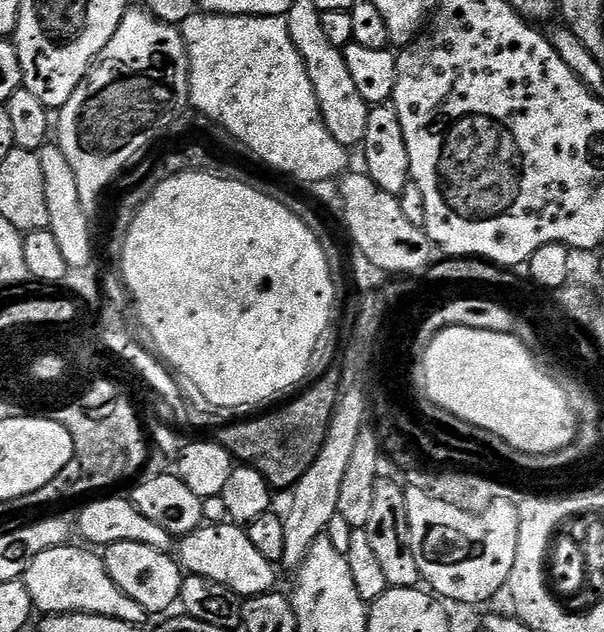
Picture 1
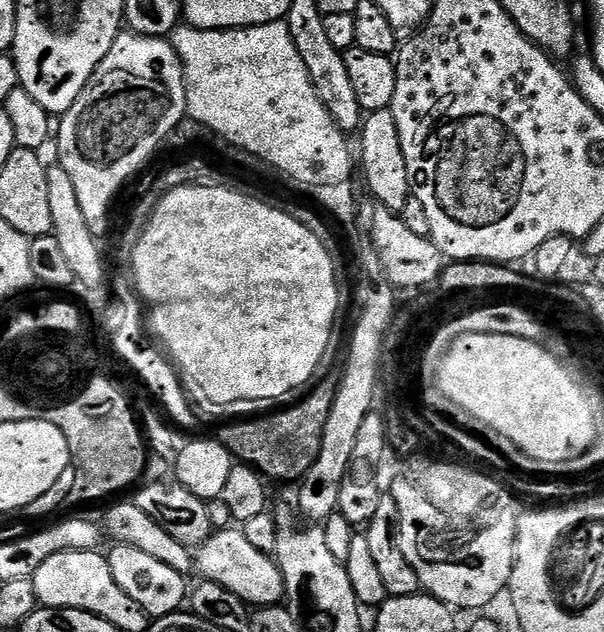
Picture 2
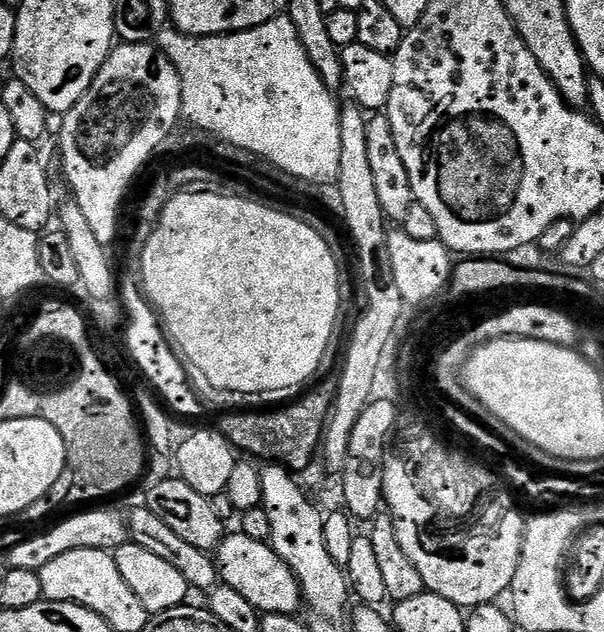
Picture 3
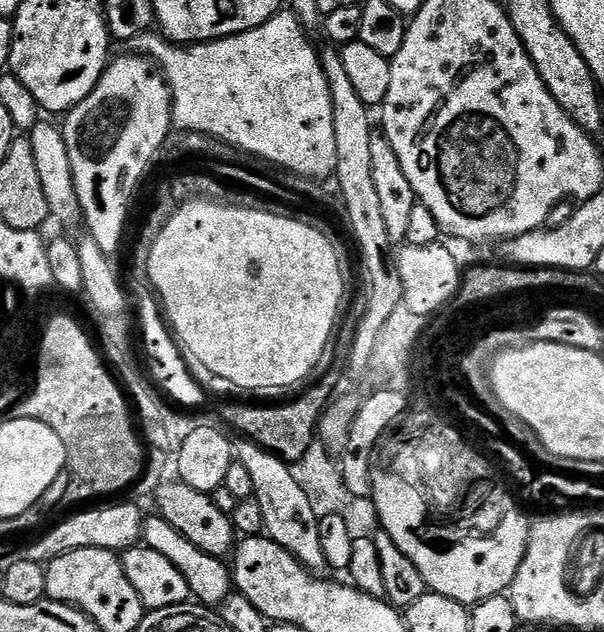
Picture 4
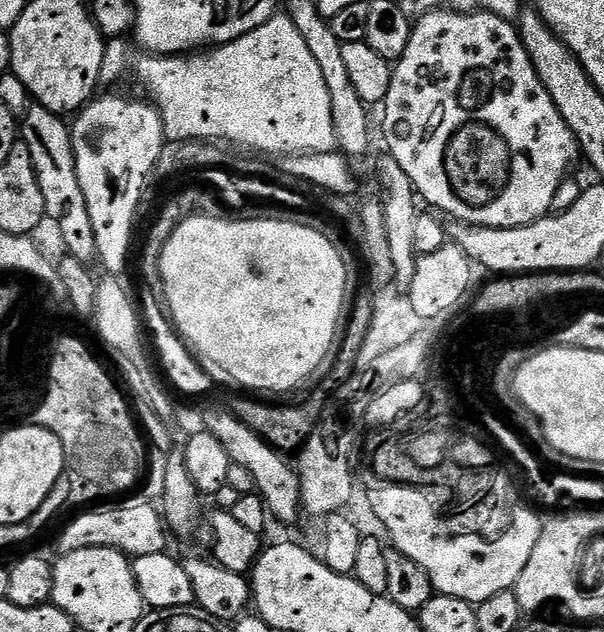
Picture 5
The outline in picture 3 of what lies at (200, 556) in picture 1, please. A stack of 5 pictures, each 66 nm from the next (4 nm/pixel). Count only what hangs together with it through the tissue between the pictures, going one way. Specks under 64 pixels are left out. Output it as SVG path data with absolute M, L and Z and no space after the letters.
M225 535L215 553L219 579L238 590L238 594L242 594L242 598L246 598L246 602L253 604L261 614L277 612L290 616L299 613L302 608L300 584L288 569L288 563L274 551L271 543L235 535Z

